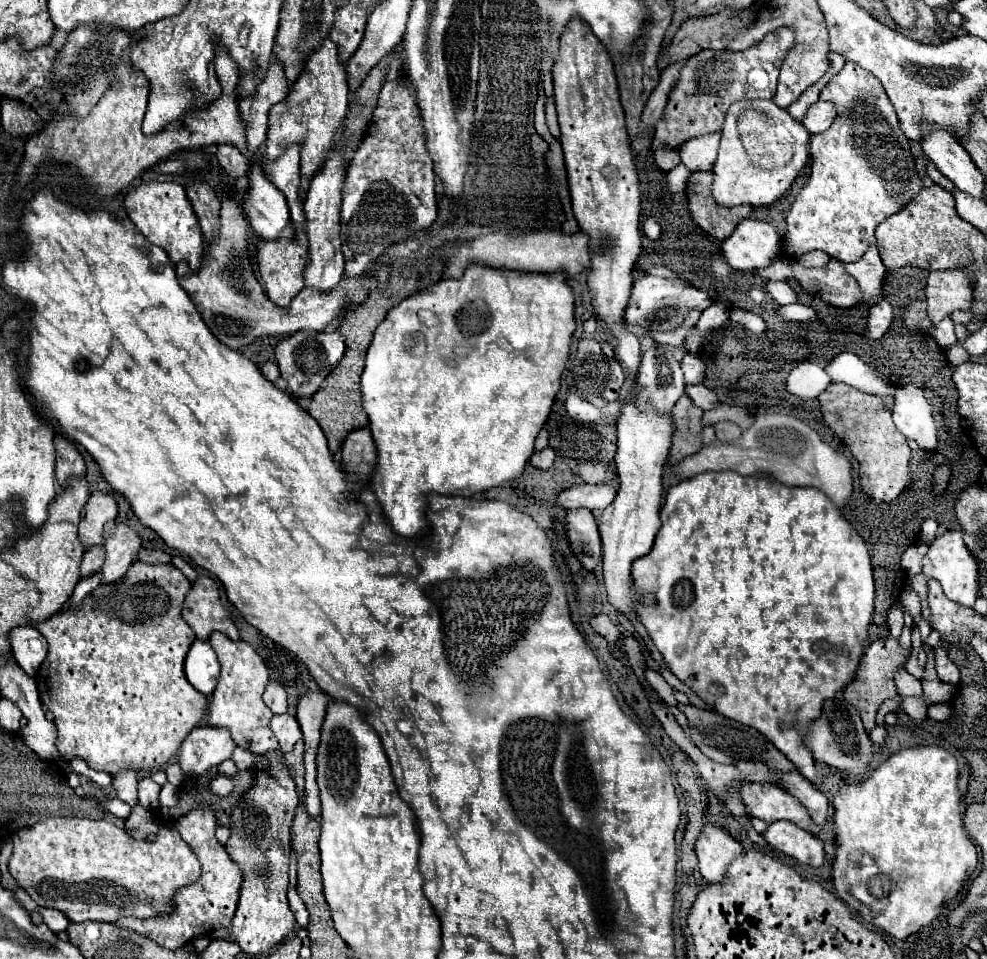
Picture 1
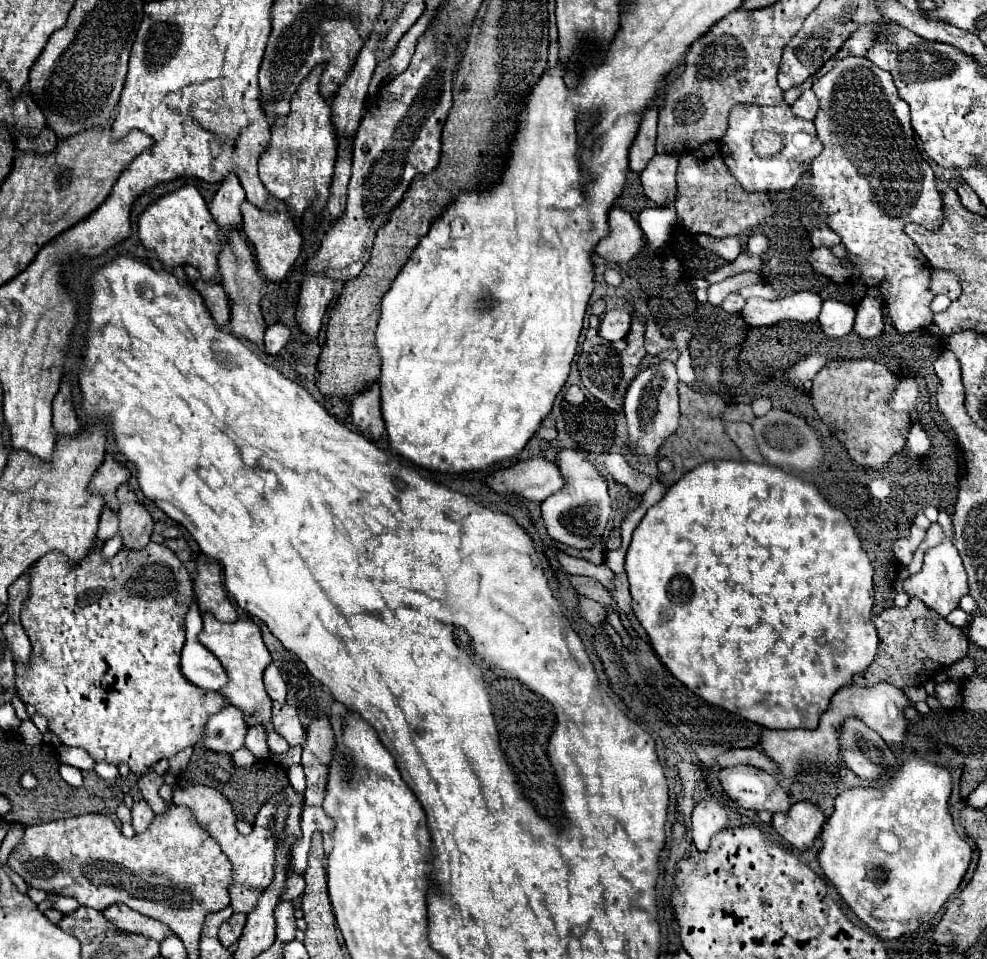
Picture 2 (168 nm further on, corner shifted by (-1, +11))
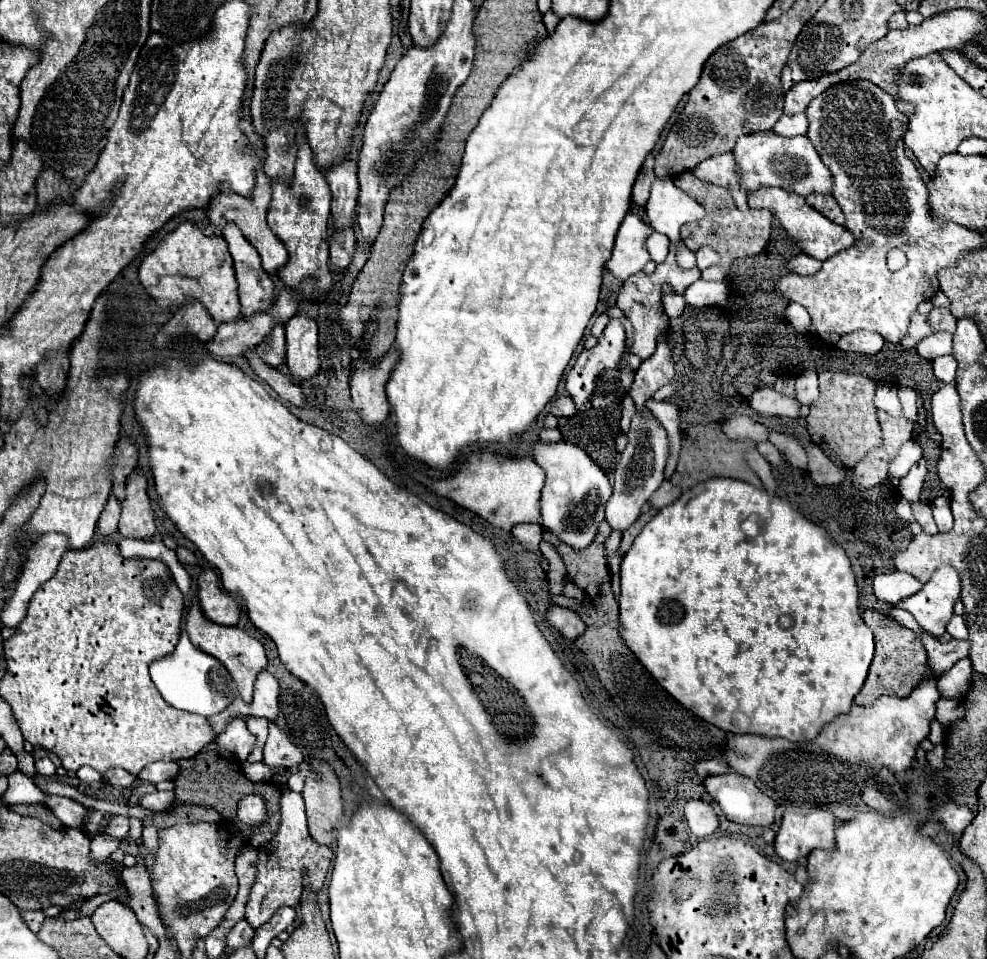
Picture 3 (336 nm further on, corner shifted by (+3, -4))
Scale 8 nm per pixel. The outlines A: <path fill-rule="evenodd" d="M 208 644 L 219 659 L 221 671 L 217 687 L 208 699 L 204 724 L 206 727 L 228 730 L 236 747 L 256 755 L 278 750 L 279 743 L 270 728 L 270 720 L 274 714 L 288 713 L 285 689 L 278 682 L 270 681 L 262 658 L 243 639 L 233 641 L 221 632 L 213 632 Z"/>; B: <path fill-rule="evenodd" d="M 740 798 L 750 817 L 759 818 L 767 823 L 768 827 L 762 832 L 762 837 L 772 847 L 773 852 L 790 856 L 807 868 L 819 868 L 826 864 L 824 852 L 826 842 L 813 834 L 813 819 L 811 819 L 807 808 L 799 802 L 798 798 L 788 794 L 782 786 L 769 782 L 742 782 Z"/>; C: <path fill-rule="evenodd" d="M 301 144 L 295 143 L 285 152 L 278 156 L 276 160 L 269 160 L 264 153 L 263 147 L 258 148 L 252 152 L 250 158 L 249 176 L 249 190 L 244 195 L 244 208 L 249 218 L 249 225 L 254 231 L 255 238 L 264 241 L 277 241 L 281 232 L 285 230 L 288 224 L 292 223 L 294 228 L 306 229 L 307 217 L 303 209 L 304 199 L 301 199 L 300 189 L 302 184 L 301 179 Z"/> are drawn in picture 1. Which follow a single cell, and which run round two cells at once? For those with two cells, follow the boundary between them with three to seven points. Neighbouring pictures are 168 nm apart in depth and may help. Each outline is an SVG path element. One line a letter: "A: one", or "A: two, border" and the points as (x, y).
A: two, border (270, 681), (261, 698), (274, 713)
B: two, border (768, 825), (773, 821), (789, 820), (812, 833)
C: two, border (250, 165), (256, 164), (262, 170), (264, 177), (283, 194), (288, 206), (290, 222)

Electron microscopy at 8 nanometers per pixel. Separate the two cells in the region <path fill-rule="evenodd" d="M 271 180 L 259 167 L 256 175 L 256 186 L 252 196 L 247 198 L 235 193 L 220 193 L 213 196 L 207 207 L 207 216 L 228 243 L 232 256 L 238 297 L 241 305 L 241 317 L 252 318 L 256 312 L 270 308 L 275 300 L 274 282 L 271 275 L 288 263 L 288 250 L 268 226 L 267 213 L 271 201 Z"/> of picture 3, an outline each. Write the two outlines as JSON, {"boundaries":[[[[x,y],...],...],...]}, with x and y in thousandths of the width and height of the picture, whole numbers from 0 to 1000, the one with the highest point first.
{"boundaries":[[[[264,173],[260,178],[259,194],[253,206],[242,204],[238,201],[223,201],[220,204],[216,204],[214,214],[210,216],[210,225],[213,228],[213,233],[218,236],[219,242],[224,242],[226,236],[232,230],[236,230],[241,237],[244,237],[247,248],[260,261],[264,270],[265,281],[271,286],[280,287],[282,282],[292,274],[293,267],[292,261],[290,261],[286,251],[282,249],[280,244],[274,239],[274,236],[272,236],[271,222],[275,203],[275,188],[271,185]]],[[[232,230],[226,236],[223,242],[225,247],[231,253],[231,262],[235,267],[238,291],[240,293],[241,310],[244,318],[244,331],[255,332],[259,325],[264,325],[274,321],[275,316],[279,313],[278,294],[275,286],[265,281],[264,270],[257,257],[247,248],[244,237],[241,237],[236,230]]]]}

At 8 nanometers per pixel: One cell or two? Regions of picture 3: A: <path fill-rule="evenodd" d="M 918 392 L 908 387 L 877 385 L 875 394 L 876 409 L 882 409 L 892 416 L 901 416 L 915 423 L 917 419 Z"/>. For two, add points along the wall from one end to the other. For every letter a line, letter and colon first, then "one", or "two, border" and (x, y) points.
A: two, border (897, 387), (896, 394), (902, 414)

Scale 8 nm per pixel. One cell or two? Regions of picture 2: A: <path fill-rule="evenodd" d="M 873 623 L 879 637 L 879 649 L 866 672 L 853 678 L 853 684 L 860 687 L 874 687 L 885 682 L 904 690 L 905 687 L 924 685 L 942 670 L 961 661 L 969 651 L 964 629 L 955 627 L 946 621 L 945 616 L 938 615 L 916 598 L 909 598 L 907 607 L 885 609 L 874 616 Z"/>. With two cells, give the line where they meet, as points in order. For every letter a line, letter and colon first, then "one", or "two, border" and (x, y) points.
A: one

